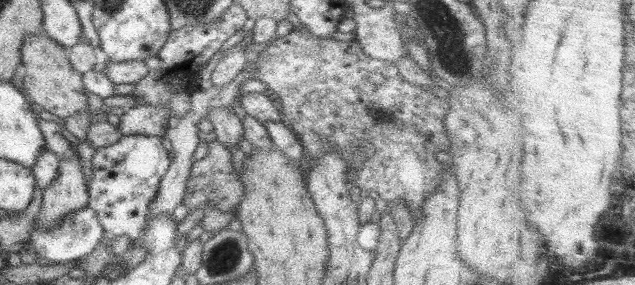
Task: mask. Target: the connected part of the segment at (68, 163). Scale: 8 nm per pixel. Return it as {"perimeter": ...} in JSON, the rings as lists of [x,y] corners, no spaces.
{"perimeter":[[[80,156],[63,158],[56,178],[43,191],[41,211],[33,227],[41,231],[53,229],[69,213],[88,206],[89,193]]]}

